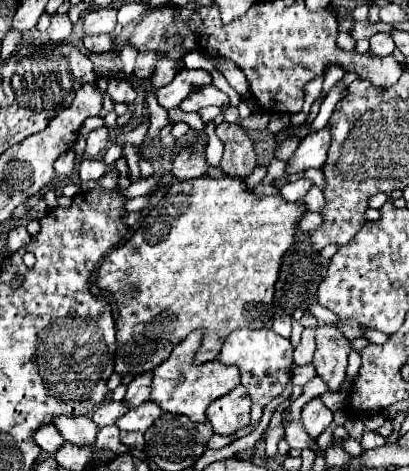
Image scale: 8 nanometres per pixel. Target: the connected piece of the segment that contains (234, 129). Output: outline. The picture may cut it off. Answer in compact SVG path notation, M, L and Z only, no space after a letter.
M222 123L216 127L216 135L224 143L224 157L220 169L232 177L250 175L256 167L256 155L254 155L254 145L250 137L244 133L244 129L238 125Z

